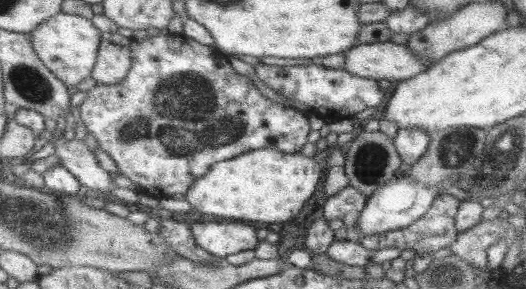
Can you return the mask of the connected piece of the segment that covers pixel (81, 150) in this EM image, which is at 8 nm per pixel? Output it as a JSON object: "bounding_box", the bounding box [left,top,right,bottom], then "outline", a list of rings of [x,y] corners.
{"bounding_box":[53,137,116,193],"outline":[[[60,137],[53,143],[55,156],[60,159],[59,164],[78,177],[85,193],[108,192],[116,188],[112,183],[112,176],[100,166],[96,154],[86,142],[77,139],[64,140]]]}

